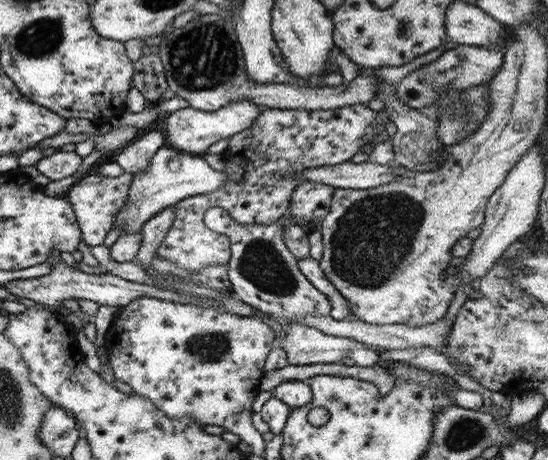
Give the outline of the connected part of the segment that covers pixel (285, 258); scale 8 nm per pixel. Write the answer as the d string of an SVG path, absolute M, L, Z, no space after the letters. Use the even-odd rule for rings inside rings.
M210 207L204 211L204 224L207 229L221 233L229 239L227 279L231 283L230 291L239 300L280 323L287 321L287 318L301 318L307 314L327 316L331 310L329 301L299 272L296 259L283 243L283 223L298 224L287 212L268 224L239 224L220 207Z

